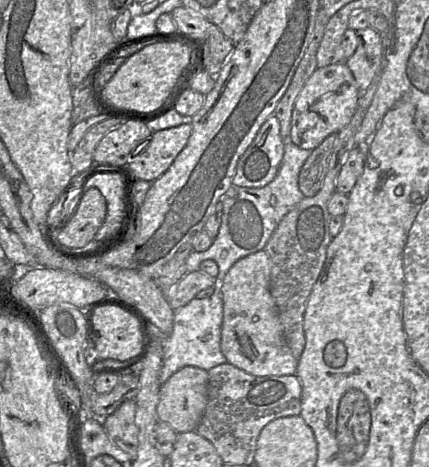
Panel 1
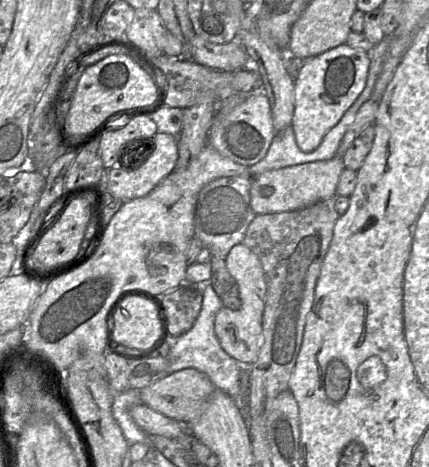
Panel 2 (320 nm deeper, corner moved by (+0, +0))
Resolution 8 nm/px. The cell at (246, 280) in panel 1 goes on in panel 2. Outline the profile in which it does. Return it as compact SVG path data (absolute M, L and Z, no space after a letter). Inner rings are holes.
M243 243L232 247L225 263L238 286L242 305L238 310L230 310L223 306L217 312L215 334L227 354L237 360L242 367L249 367L257 360L262 344L263 314L267 293L265 273L258 256Z

